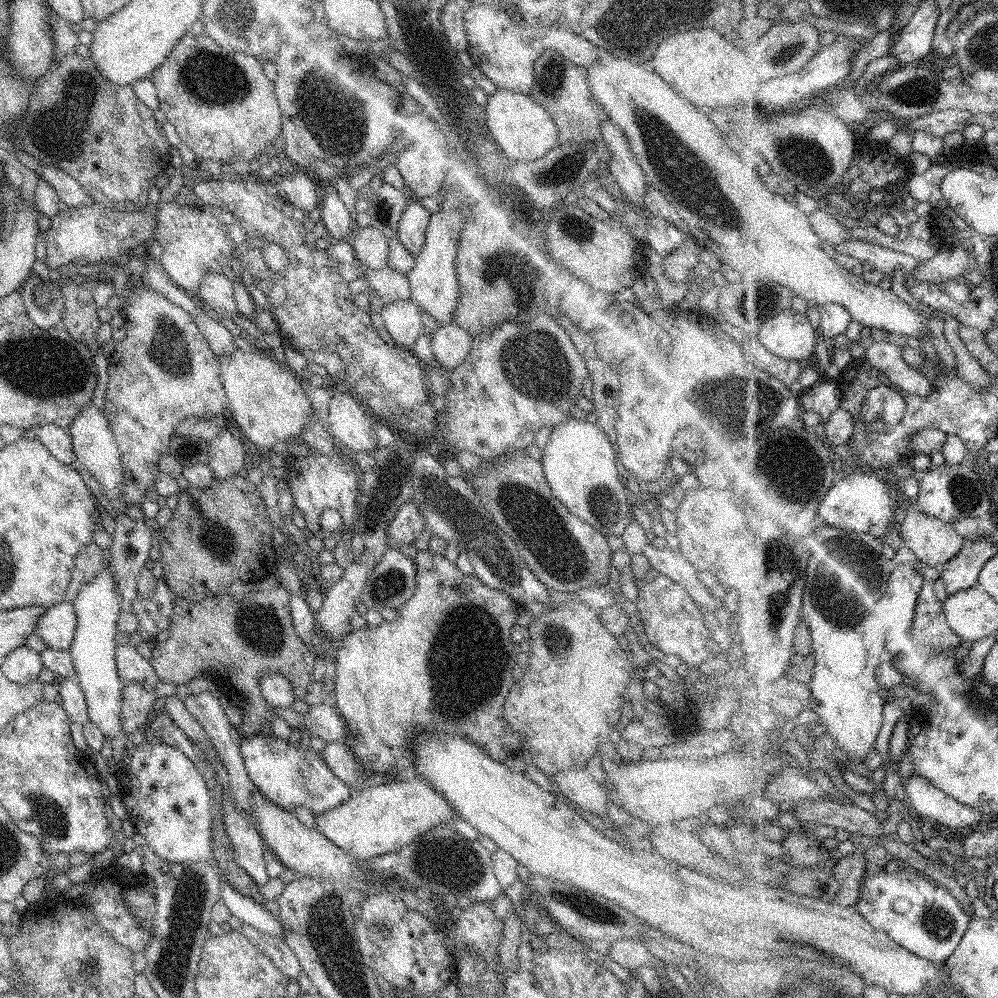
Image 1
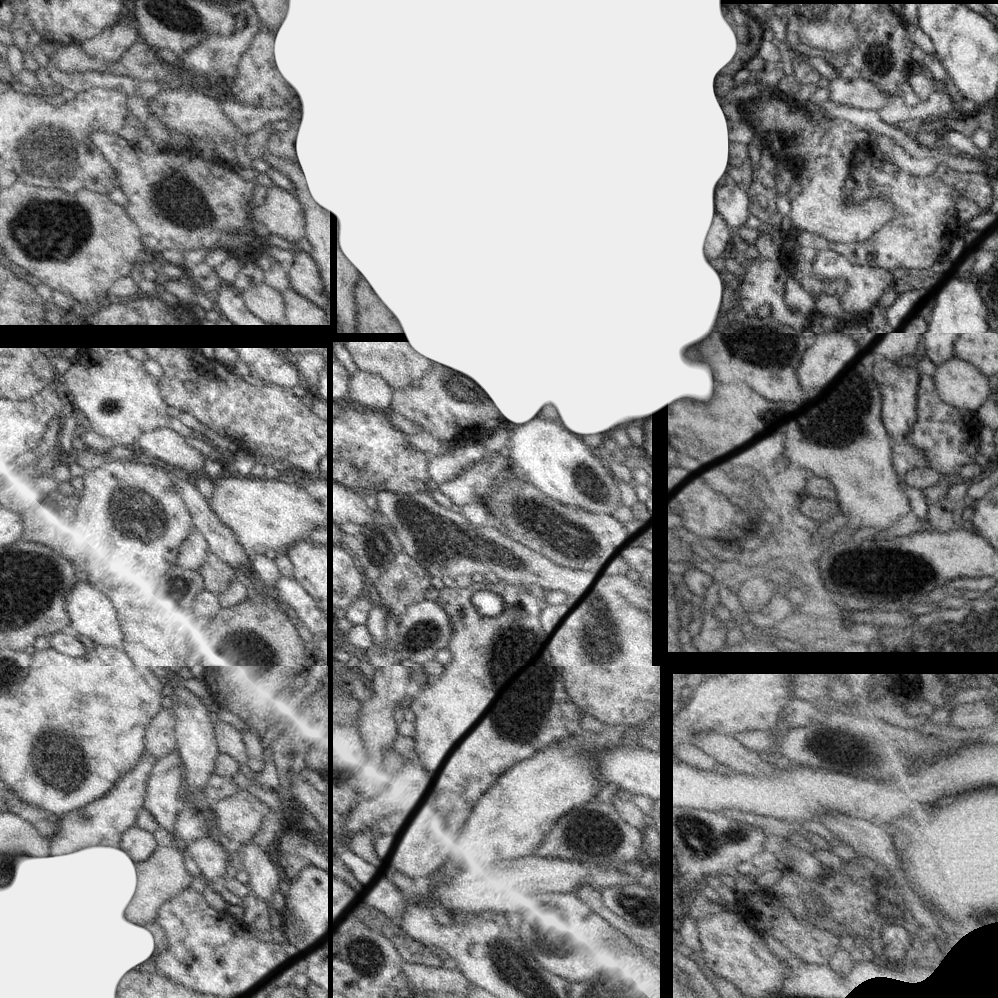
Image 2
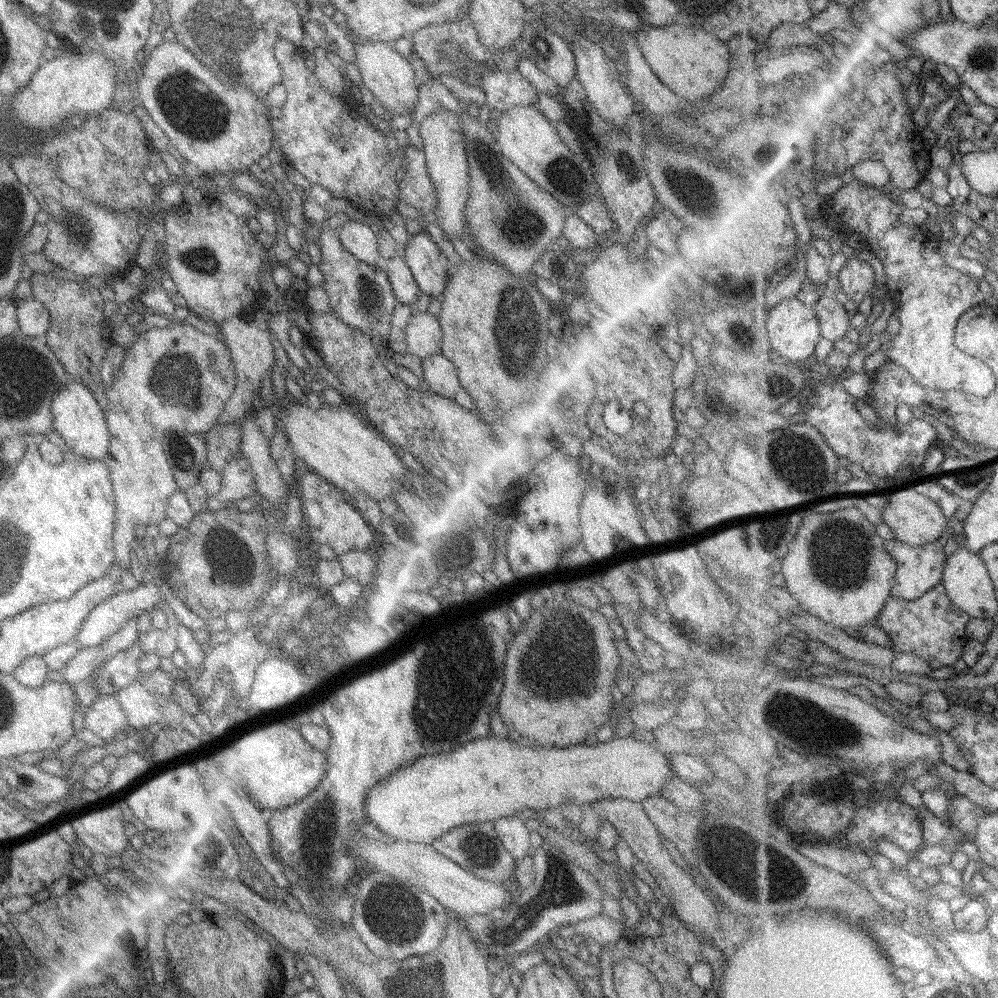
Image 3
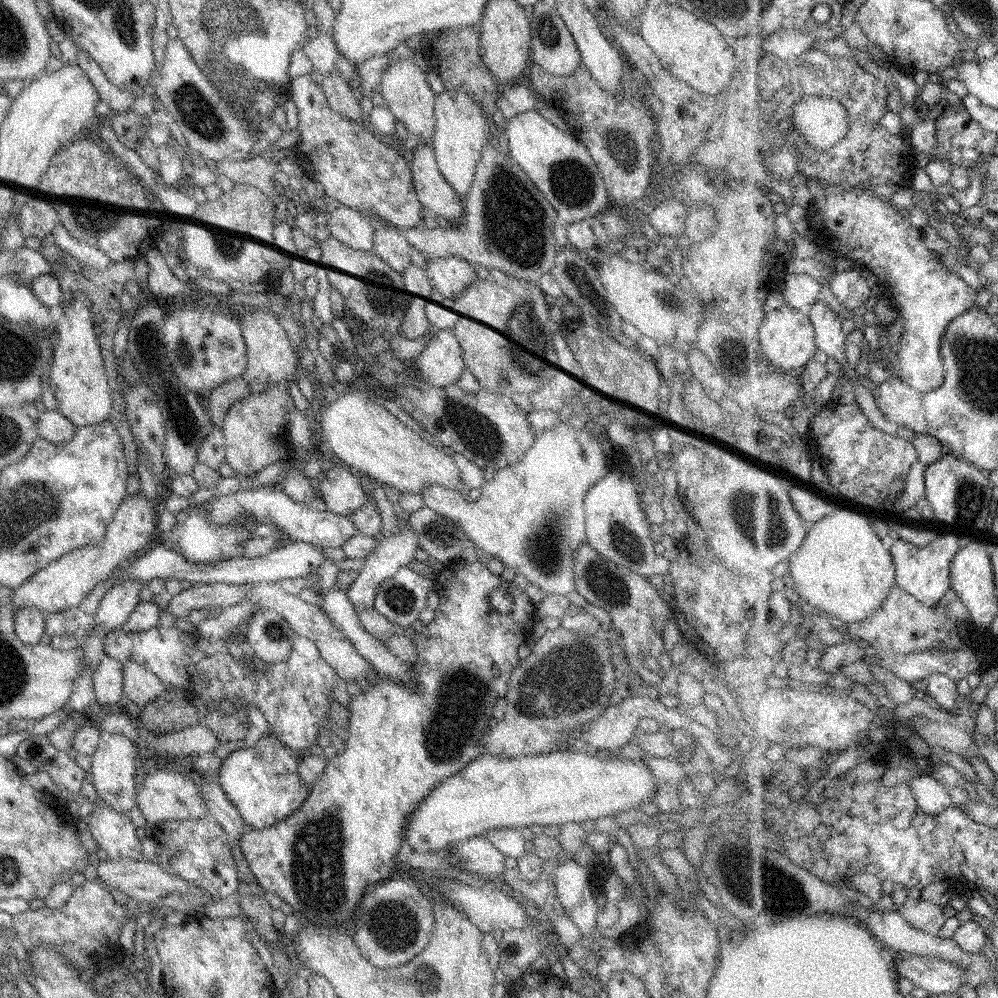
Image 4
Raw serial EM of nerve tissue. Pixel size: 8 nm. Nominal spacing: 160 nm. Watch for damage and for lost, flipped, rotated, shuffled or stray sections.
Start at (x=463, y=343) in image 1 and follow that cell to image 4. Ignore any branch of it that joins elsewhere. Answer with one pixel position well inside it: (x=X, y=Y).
(x=441, y=362)

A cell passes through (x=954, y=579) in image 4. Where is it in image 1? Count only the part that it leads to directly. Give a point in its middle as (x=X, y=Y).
(x=973, y=615)

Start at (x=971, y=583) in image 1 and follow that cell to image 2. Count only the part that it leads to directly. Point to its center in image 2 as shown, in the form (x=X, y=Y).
(x=962, y=316)

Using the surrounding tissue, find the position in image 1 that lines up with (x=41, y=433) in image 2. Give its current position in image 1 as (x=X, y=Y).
(x=125, y=250)

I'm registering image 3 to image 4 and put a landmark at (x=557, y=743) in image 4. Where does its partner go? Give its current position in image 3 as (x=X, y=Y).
(x=558, y=730)

